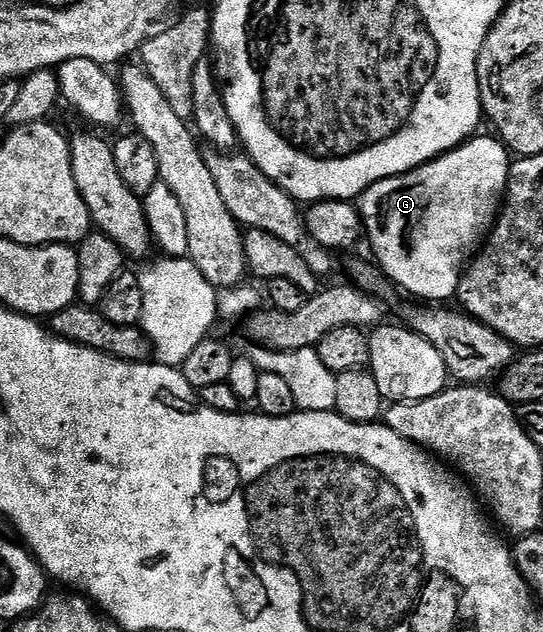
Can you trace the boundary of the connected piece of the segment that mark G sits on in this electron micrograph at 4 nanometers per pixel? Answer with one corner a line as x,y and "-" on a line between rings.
488,134
488,136
483,135
476,135
474,138
468,140
466,144
460,144
453,151
445,153
444,156
438,156
436,160
430,160
428,164
423,164
420,168
413,169
412,172
406,172
403,176
385,178
381,182
377,182
373,186
366,188
357,198
357,207
363,219
365,240
366,243
371,243
371,248
375,251
376,256
374,256
374,259
377,261
379,267
382,268
383,273
396,289
404,288
409,295
420,296
423,302
447,302
445,300
449,299
450,296
452,299
458,293
459,280
463,277
463,273
472,259
477,245
480,242
486,241
491,229
497,223
497,217
505,199
507,179
511,173
513,156
512,153
507,151
507,147
503,144
502,140
491,134

